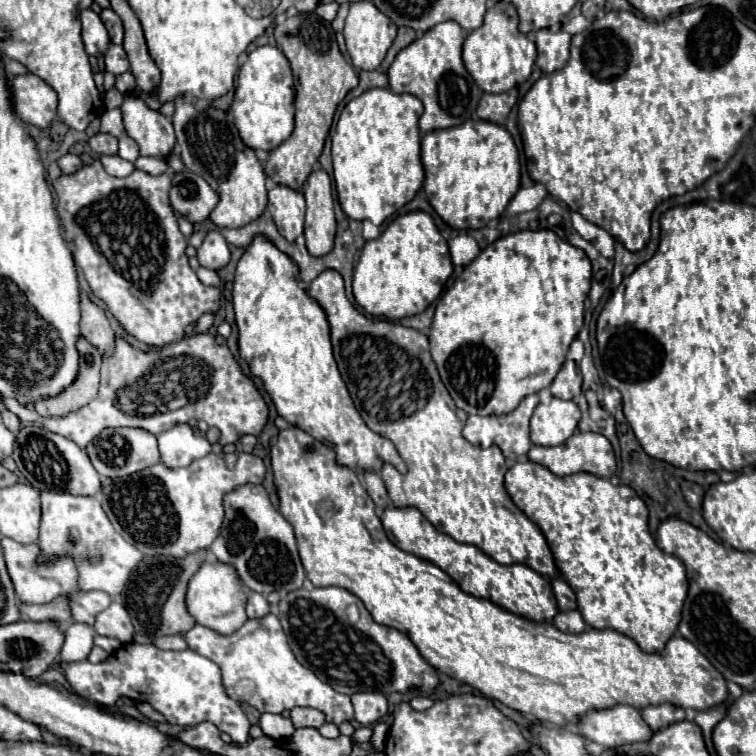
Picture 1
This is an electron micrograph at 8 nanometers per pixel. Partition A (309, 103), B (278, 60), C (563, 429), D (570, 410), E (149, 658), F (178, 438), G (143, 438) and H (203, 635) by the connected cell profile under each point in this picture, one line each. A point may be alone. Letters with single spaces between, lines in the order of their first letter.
A
B
C D
E
F
G
H

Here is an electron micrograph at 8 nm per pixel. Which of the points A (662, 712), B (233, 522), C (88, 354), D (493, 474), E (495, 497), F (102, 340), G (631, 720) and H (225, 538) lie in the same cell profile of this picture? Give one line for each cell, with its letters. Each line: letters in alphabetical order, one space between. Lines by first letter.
A
B H
C
D E
F
G

